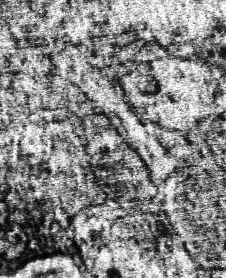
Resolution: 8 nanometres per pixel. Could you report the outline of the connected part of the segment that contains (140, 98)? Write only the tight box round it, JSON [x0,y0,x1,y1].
[121,57,209,133]

